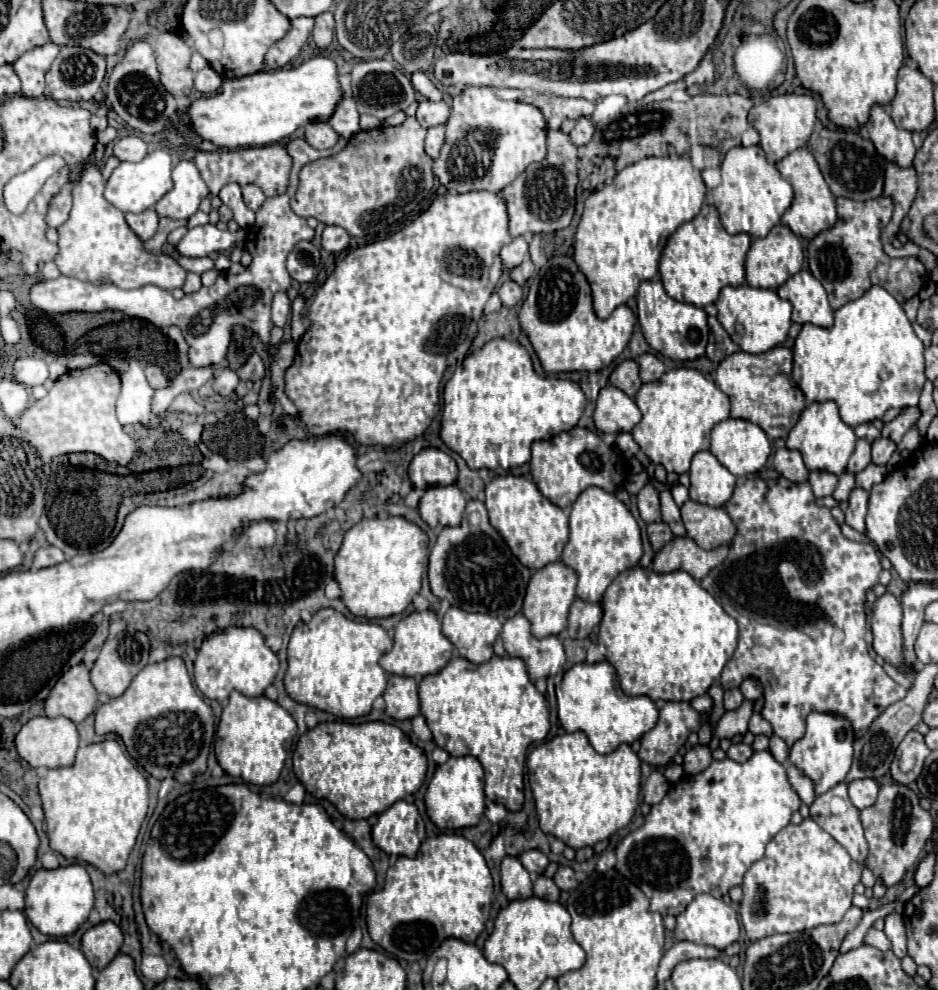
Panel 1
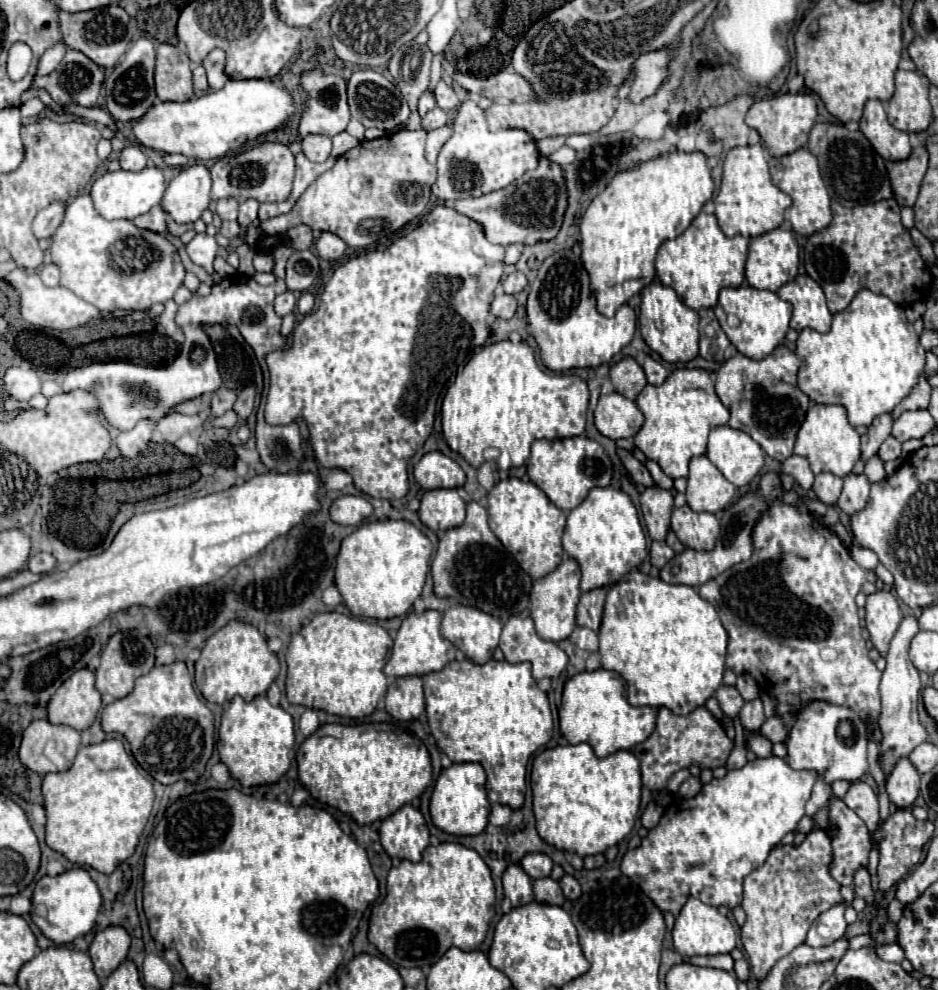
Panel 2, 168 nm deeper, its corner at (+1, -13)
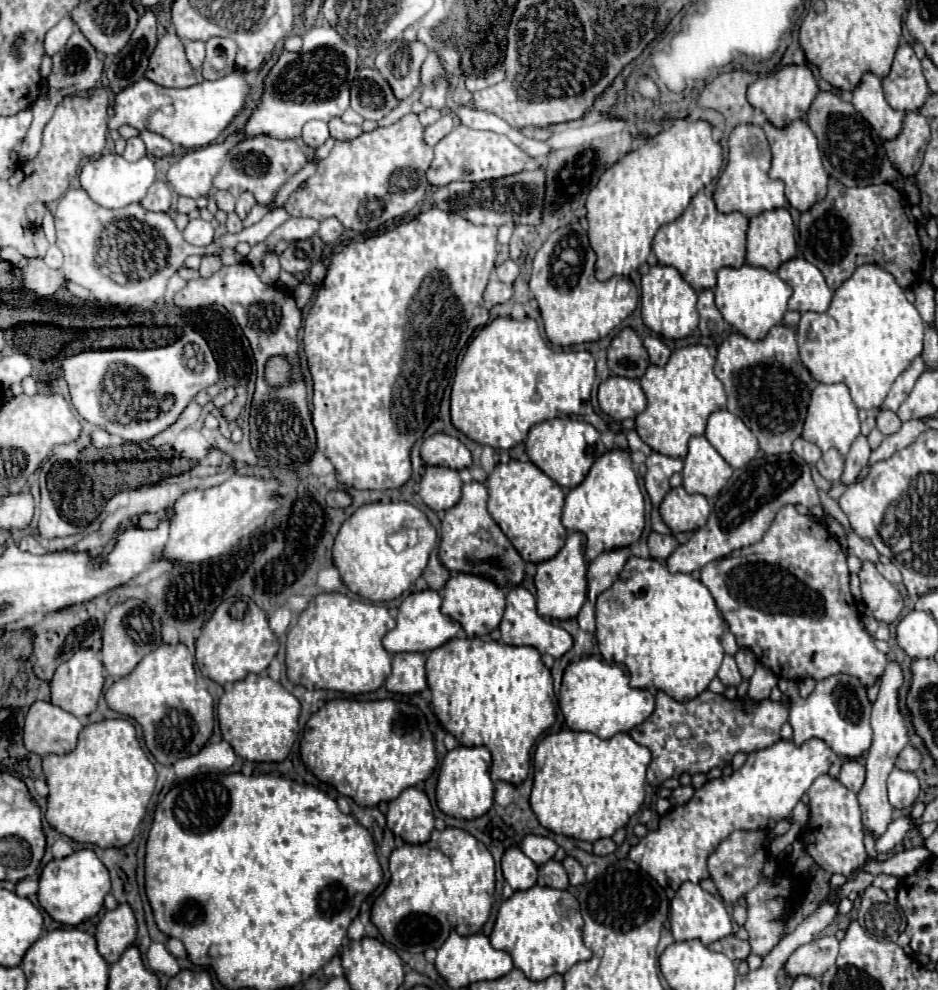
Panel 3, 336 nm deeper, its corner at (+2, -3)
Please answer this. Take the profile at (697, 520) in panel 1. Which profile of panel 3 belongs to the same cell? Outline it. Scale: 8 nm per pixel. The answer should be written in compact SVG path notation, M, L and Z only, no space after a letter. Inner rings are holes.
M684 487L670 489L660 505L660 513L670 531L696 531L710 517L710 503L704 495L688 495Z

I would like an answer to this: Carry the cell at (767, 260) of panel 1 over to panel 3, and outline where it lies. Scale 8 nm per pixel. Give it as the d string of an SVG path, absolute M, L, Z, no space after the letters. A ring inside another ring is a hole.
M786 209L766 211L750 219L746 263L778 271L778 267L796 255L794 221Z

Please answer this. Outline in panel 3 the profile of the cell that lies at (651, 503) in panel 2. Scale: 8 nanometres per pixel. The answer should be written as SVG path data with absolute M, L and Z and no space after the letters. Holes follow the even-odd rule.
M652 453L646 459L646 469L648 471L644 475L644 487L652 501L652 515L650 515L652 529L666 535L666 533L670 533L670 529L666 527L666 523L660 517L660 503L666 497L666 493L670 491L670 485L668 485L670 475L682 469L682 461L666 457L662 453Z

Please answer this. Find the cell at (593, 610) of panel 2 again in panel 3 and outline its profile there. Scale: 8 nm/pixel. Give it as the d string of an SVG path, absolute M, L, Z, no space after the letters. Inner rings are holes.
M616 549L616 551L604 551L588 565L588 601L596 603L598 593L602 593L606 587L618 579L618 573L622 571L626 559L630 555L630 549Z

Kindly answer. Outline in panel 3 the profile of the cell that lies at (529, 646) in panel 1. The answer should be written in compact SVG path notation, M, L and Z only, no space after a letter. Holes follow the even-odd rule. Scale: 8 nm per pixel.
M516 587L506 595L506 611L504 611L504 617L500 623L500 633L502 633L502 641L506 645L516 645L516 647L528 645L528 647L538 649L540 655L552 655L554 659L560 659L572 647L570 633L566 633L560 625L556 625L548 619L542 619L536 613L536 599L524 587Z

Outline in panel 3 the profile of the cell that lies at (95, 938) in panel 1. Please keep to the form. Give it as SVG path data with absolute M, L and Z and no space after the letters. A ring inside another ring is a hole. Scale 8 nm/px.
M118 905L118 909L106 911L96 927L98 953L106 963L116 963L126 947L136 939L136 919L128 905Z

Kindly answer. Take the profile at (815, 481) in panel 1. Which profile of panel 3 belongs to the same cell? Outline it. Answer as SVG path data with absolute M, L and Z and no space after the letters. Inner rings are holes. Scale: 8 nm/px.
M830 449L830 451L826 451L824 455L822 455L822 459L816 463L816 469L818 469L818 473L824 477L824 479L828 479L828 481L838 481L840 479L840 475L842 475L842 471L844 471L844 459L838 455L838 451L834 451L834 449Z

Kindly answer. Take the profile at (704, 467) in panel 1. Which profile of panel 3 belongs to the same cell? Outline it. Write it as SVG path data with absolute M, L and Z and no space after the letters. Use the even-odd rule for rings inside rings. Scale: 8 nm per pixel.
M692 437L688 443L688 455L684 457L682 487L690 495L714 497L728 483L732 467L718 455L706 437Z

